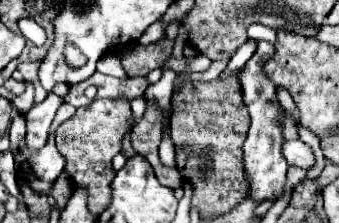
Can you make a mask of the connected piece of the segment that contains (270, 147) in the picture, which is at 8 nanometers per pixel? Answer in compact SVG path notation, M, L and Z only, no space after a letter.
M257 40L257 50L249 58L249 62L239 70L241 72L241 86L243 86L243 102L251 114L251 128L243 146L243 168L249 180L249 196L255 202L277 200L285 188L285 172L289 164L281 154L281 128L279 128L279 102L275 98L275 86L263 76L263 64L273 56L271 44Z

